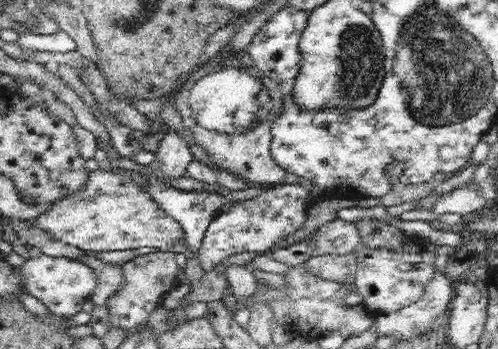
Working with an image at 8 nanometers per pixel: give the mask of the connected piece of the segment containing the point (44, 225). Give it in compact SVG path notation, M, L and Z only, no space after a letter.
M98 167L92 169L85 189L52 203L36 218L26 221L24 227L95 255L103 250L168 247L183 232L181 224L170 218L130 177L124 173L104 172Z

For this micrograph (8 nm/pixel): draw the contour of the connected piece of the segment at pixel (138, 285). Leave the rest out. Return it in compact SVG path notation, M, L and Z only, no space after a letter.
M159 249L149 254L138 254L132 260L123 264L126 286L122 292L112 296L107 305L112 315L114 327L134 329L144 323L149 314L161 302L163 295L168 293L175 284L177 260L174 252L161 252Z

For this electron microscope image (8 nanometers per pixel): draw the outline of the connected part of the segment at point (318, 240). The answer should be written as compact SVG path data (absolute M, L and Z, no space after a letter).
M336 217L314 230L305 230L305 225L301 227L302 236L297 236L297 230L280 236L270 248L258 250L261 254L273 254L278 249L291 247L294 244L312 243L315 254L329 255L330 253L348 254L359 245L359 234L354 223L344 221Z

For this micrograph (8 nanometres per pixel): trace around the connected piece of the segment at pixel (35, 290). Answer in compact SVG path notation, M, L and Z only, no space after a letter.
M42 254L38 258L28 258L17 269L21 279L21 289L24 293L31 294L41 300L49 312L58 316L74 316L83 310L83 300L90 296L96 287L94 271L78 261L66 257L55 257Z

